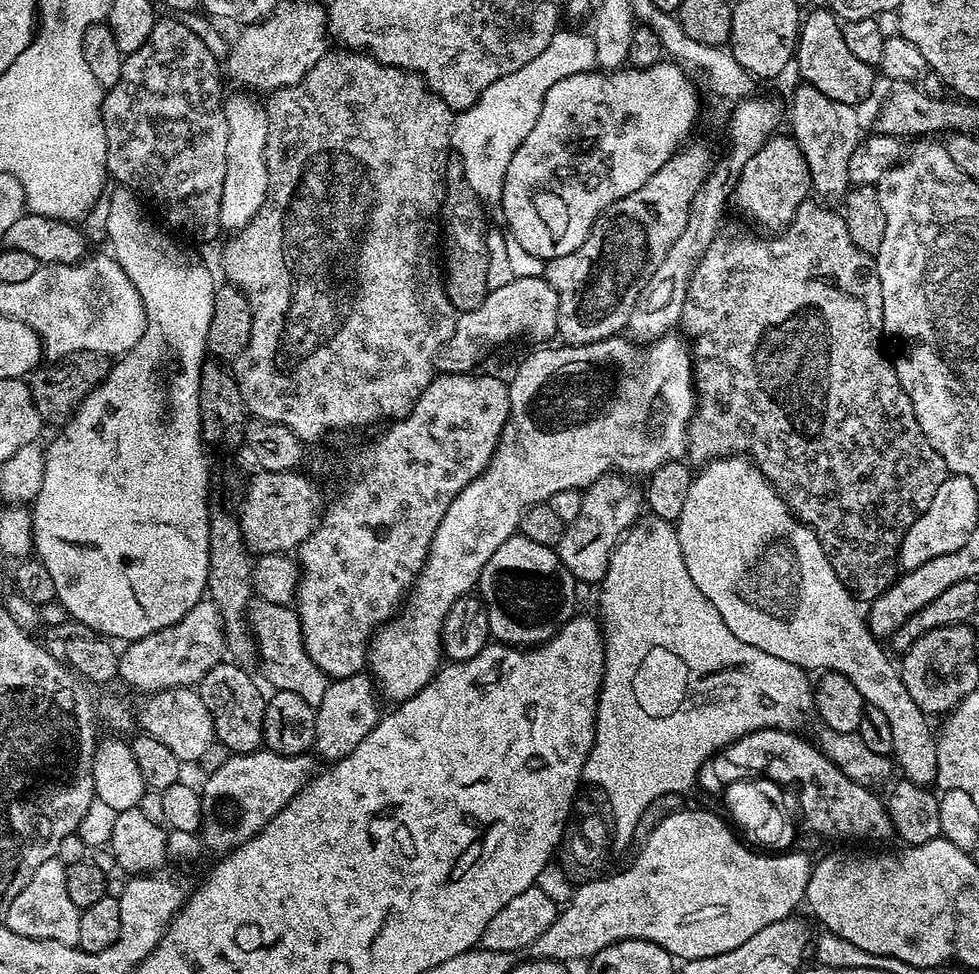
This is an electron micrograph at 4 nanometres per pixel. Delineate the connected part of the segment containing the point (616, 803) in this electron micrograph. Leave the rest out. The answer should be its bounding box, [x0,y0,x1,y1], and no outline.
[583,514,814,844]

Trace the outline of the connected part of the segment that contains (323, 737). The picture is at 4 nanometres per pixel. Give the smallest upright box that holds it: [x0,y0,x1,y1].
[314,672,380,762]

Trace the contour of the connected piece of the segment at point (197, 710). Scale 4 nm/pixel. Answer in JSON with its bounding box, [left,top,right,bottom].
[140,687,217,762]

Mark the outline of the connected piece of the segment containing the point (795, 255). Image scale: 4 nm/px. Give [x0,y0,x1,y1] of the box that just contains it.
[686,202,950,602]

